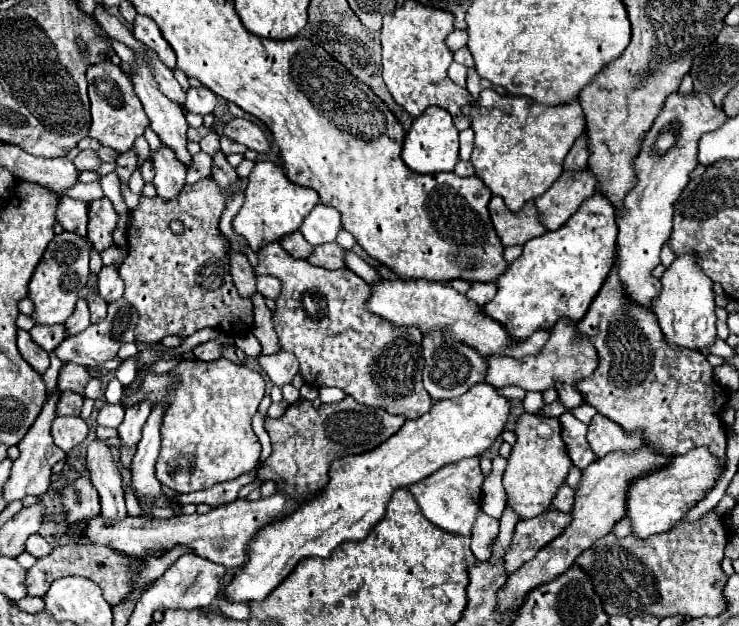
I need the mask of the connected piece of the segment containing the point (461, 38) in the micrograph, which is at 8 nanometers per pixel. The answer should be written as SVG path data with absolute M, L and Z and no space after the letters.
M454 30L448 38L446 38L446 44L452 52L456 52L458 48L466 46L466 30Z

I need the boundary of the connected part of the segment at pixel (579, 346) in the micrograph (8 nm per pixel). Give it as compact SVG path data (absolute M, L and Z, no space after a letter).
M564 316L554 326L550 340L540 356L526 356L520 360L506 358L506 356L490 356L488 370L486 370L486 382L496 388L504 388L508 384L514 384L524 390L544 392L548 388L556 388L558 382L568 384L568 386L576 386L580 380L592 376L596 368L598 368L598 352L592 346L590 338L580 334L578 324Z

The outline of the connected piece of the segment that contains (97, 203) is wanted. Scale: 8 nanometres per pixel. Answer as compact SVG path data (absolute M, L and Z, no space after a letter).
M102 196L98 200L88 202L88 240L98 252L112 246L112 232L116 228L116 222L118 214L110 198Z

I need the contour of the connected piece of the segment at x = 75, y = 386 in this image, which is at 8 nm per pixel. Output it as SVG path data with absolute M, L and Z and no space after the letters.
M64 364L60 370L60 376L58 376L58 388L60 388L60 392L70 390L70 392L82 394L88 380L90 380L90 376L88 376L86 368L80 368L76 364Z

